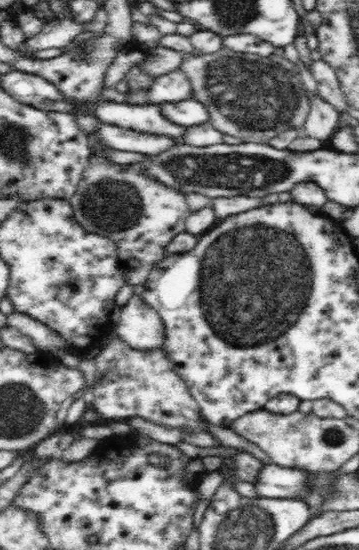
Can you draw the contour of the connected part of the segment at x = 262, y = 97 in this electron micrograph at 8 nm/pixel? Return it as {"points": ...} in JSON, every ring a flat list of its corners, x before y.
{"points":[[223,48,217,53,187,58,181,70,189,80,192,99,205,105,210,124,219,132,238,138,243,143,267,144,270,138,277,137,281,132,305,131,310,96,303,88,301,78,293,71,287,71,279,62]]}

